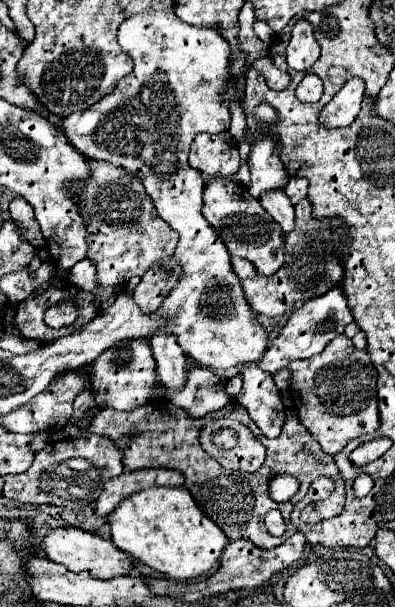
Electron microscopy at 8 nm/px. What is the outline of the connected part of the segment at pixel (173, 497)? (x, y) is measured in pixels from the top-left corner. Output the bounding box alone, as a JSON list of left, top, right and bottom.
[108,486,228,580]

